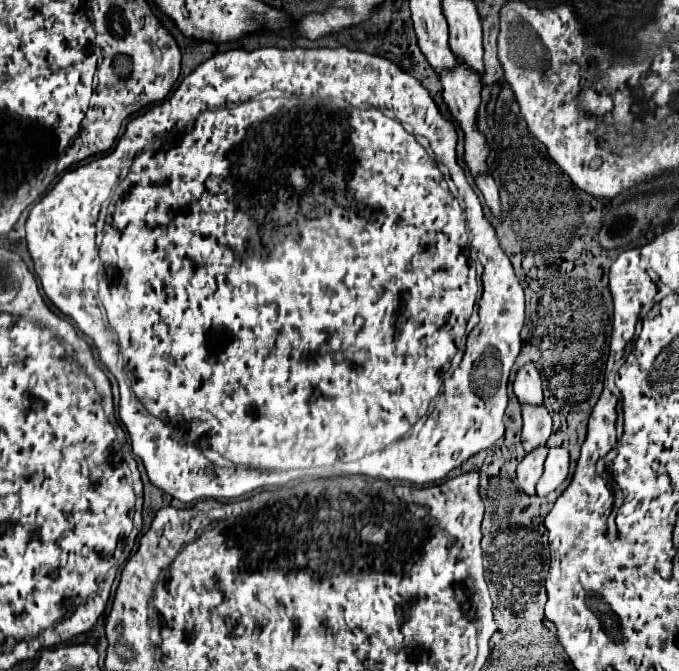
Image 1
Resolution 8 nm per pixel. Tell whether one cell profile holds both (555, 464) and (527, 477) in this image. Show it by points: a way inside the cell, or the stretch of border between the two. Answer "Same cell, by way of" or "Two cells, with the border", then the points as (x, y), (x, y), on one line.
Two cells, with the border (536, 494), (536, 485), (538, 484), (540, 477), (543, 475), (544, 463), (547, 457), (547, 452), (549, 451), (549, 446)

